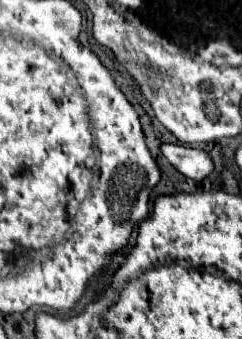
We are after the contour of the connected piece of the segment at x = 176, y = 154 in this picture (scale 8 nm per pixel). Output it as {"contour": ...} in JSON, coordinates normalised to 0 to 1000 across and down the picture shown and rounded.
{"contour":[[[674,425],[665,448],[756,519],[806,537],[855,525],[880,507],[880,478],[839,442],[781,437],[756,425]]]}

